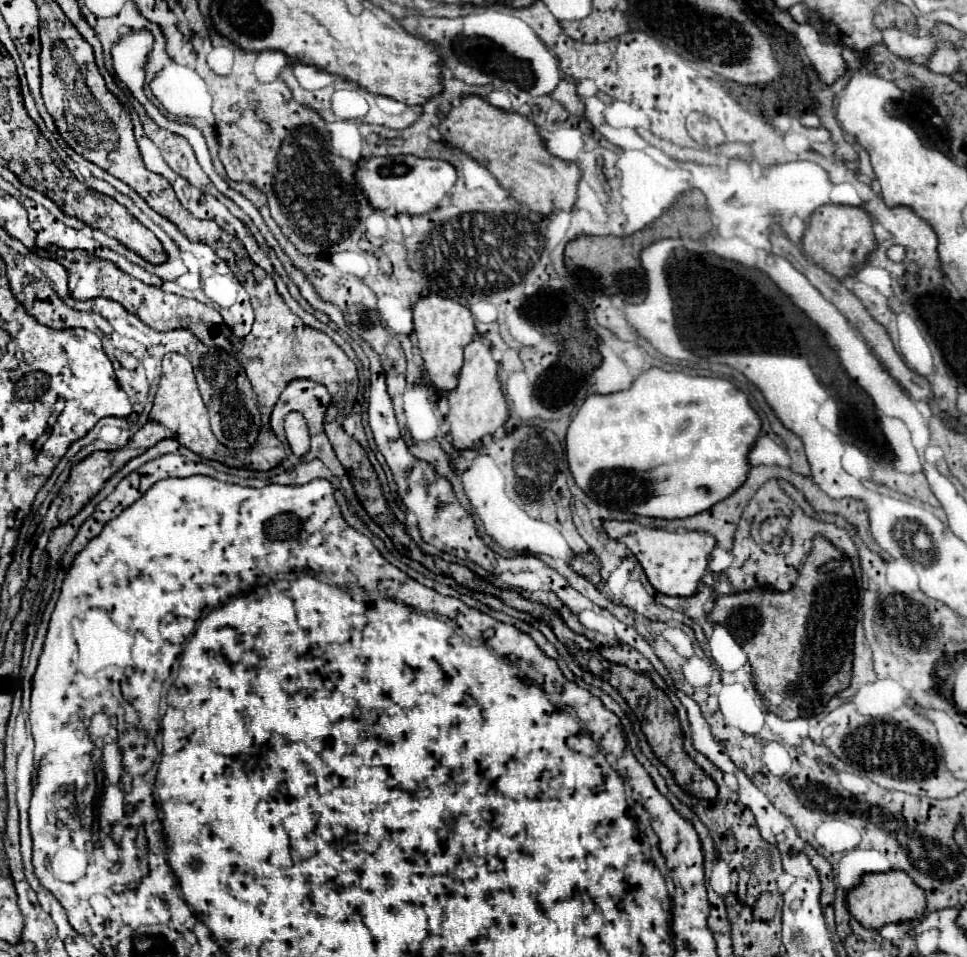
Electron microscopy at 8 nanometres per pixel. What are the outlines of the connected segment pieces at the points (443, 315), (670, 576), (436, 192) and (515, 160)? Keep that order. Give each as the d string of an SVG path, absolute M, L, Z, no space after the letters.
M435 292L421 296L419 302L413 306L413 324L417 346L429 374L431 384L437 390L453 390L459 380L459 372L463 366L463 348L475 338L475 326L471 310L451 298L443 298Z
M609 520L603 528L611 538L623 542L637 556L651 586L667 596L693 596L697 592L699 582L707 574L711 550L717 544L707 532L669 532L641 526L637 522Z
M411 154L369 158L367 166L355 174L359 188L379 210L389 210L397 214L427 214L439 206L443 196L449 194L457 182L457 172L453 164L437 158L417 158Z
M465 96L461 104L441 120L439 132L455 148L479 164L485 164L491 174L509 190L509 194L517 202L529 206L533 212L545 214L549 202L553 202L553 208L563 210L571 210L575 206L577 184L581 180L579 166L549 154L539 128L525 116L495 108L481 96Z

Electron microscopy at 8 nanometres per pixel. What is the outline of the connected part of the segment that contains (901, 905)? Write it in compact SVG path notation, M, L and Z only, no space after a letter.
M889 870L883 874L865 874L863 882L849 890L847 904L851 914L865 926L865 928L883 928L891 922L905 922L905 920L919 920L927 910L925 892L903 872L903 870Z

